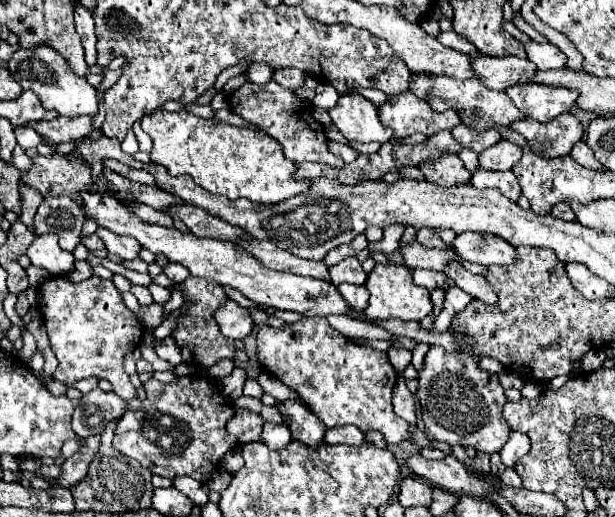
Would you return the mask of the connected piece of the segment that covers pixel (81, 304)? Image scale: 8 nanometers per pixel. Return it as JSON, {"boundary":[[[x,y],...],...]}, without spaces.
{"boundary":[[[48,277],[40,287],[40,313],[44,317],[50,347],[58,359],[58,369],[54,371],[56,381],[72,387],[78,379],[96,377],[106,379],[112,391],[124,401],[136,397],[136,387],[124,373],[122,359],[126,351],[138,347],[142,325],[120,301],[120,293],[110,279],[88,277],[82,283],[70,283],[62,277]]]}

